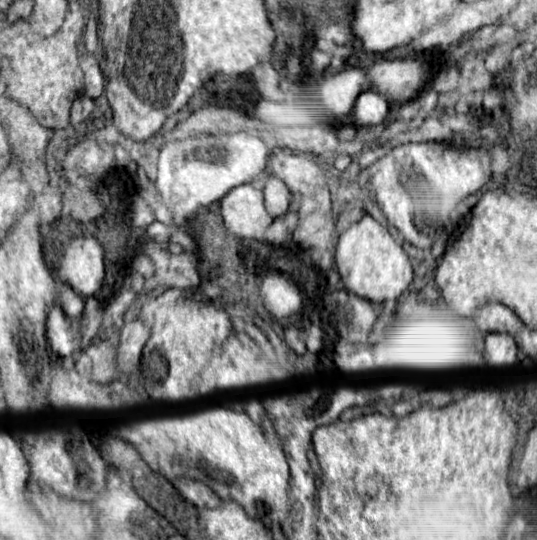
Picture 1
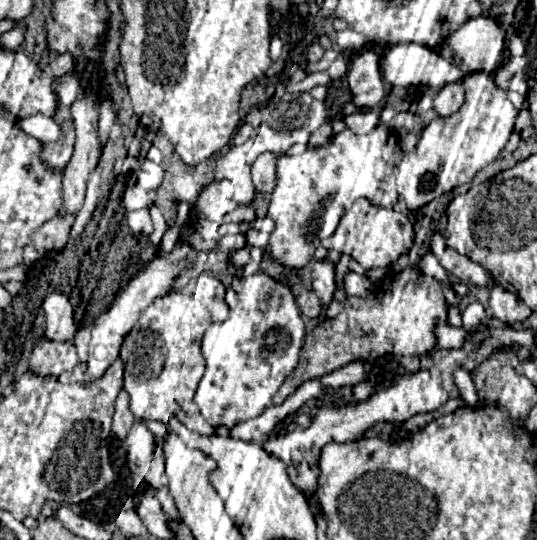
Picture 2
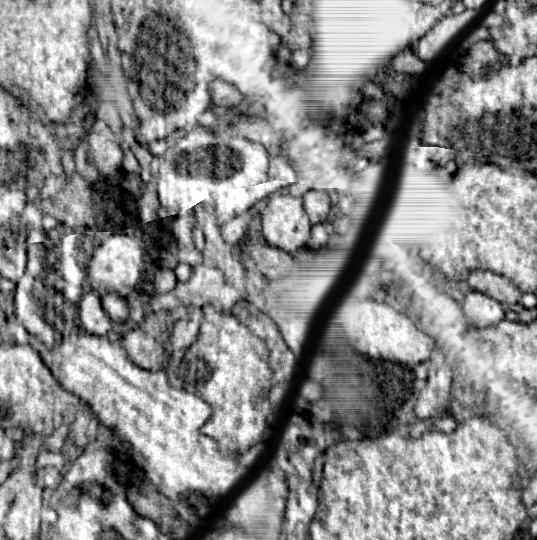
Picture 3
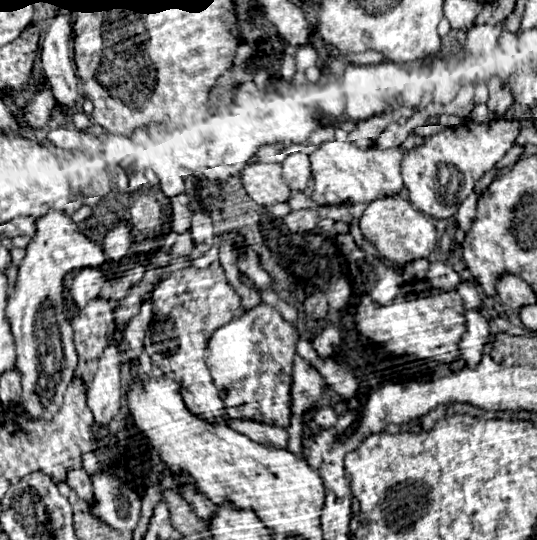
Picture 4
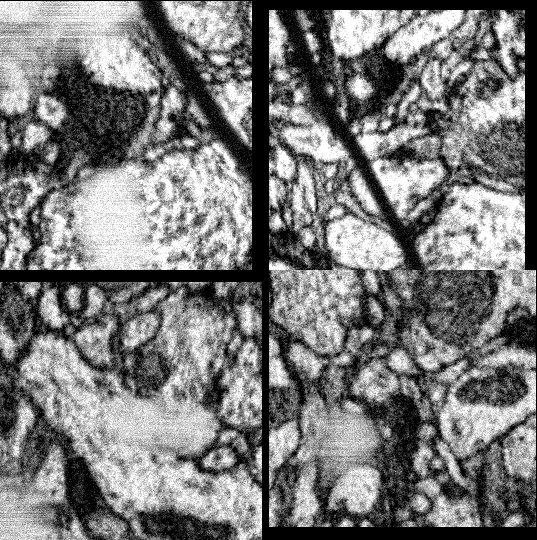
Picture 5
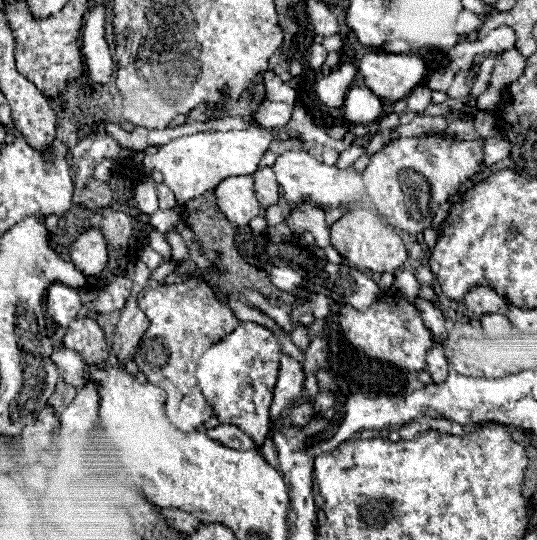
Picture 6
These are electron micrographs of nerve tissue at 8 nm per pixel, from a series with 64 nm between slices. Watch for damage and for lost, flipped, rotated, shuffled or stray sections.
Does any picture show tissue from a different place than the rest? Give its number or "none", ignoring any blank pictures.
none

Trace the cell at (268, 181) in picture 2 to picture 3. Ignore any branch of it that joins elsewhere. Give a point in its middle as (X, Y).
(319, 204)

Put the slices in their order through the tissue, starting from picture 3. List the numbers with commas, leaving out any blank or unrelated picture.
3, 5, 1, 6, 4, 2

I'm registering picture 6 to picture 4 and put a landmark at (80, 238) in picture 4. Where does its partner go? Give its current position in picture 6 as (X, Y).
(47, 256)

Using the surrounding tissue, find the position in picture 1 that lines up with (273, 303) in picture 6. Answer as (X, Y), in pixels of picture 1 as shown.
(266, 320)

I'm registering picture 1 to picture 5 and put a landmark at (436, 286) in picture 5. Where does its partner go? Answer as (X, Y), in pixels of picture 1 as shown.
(140, 50)

